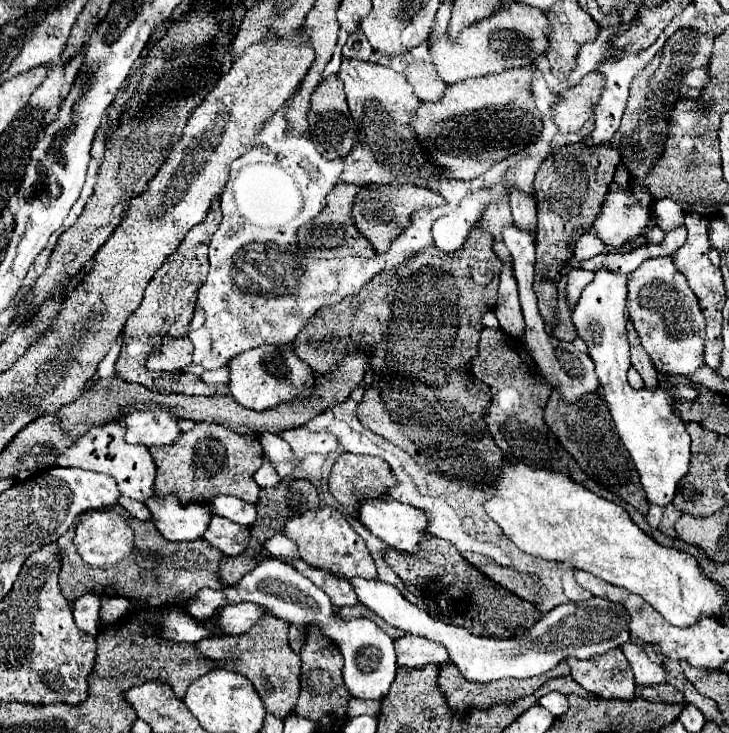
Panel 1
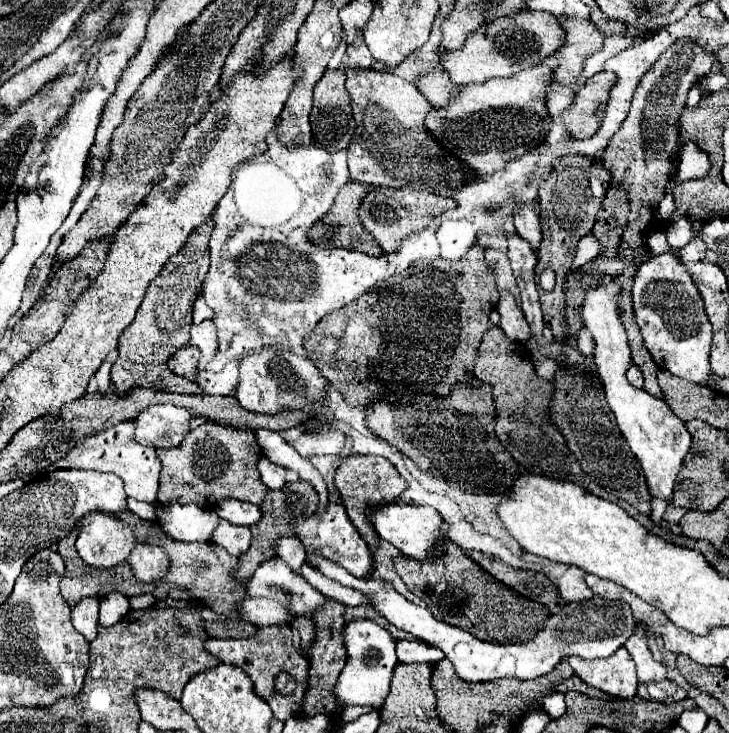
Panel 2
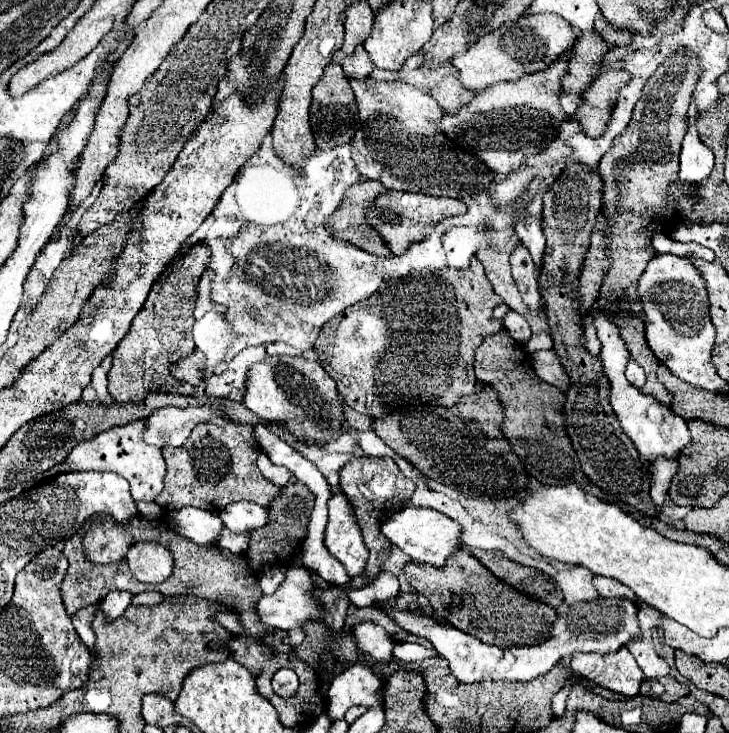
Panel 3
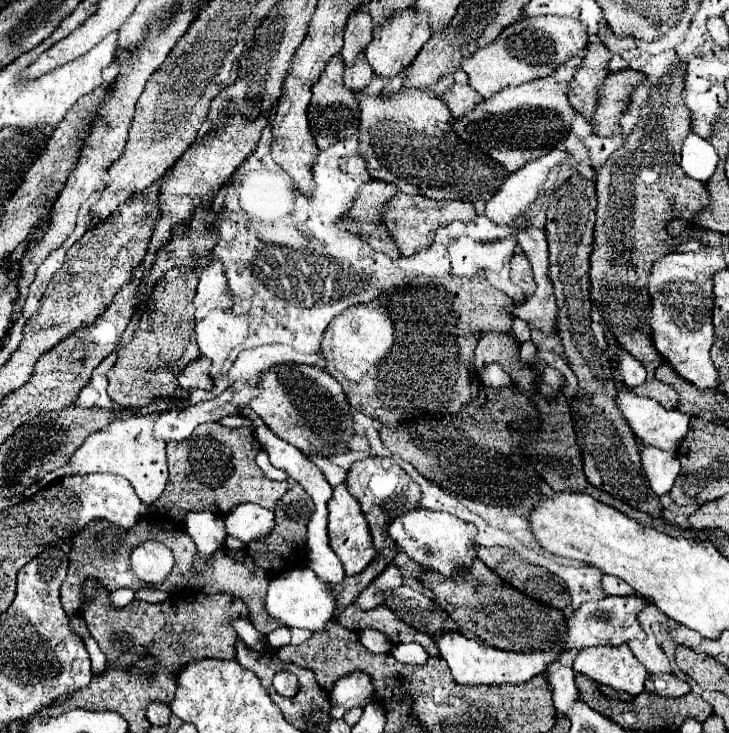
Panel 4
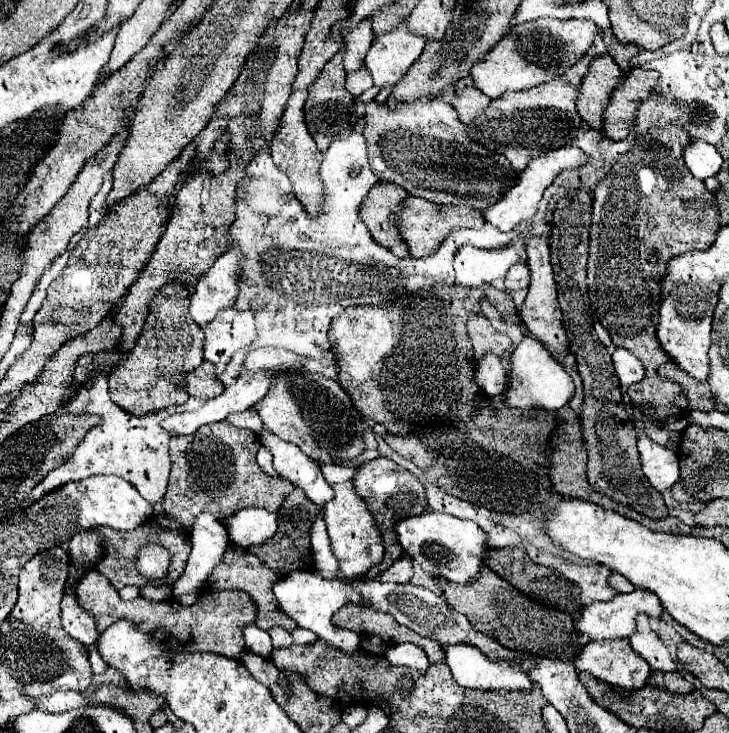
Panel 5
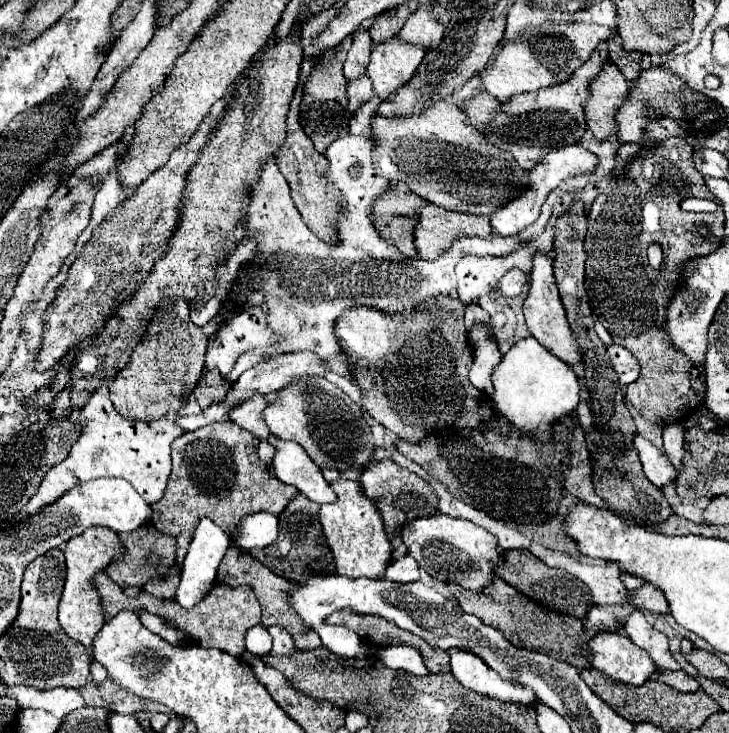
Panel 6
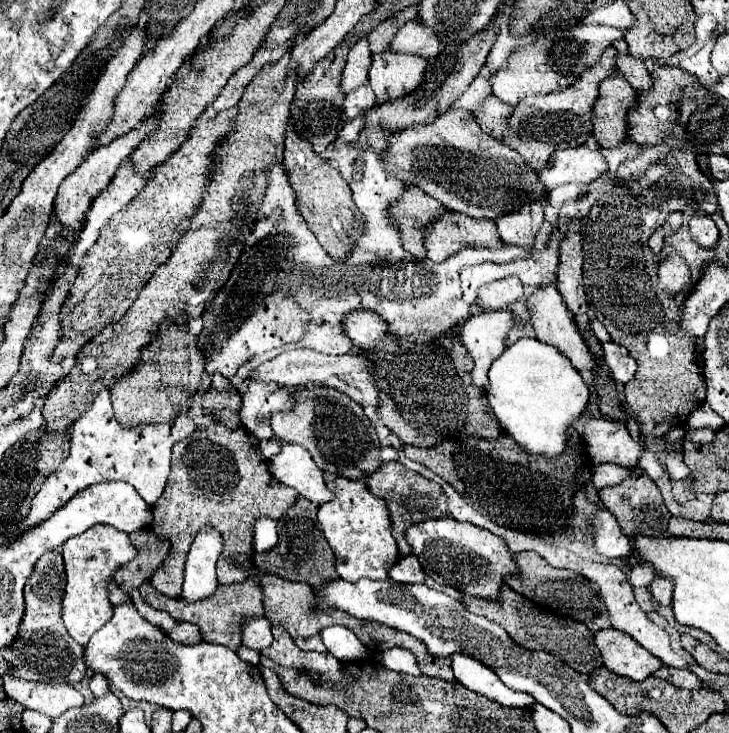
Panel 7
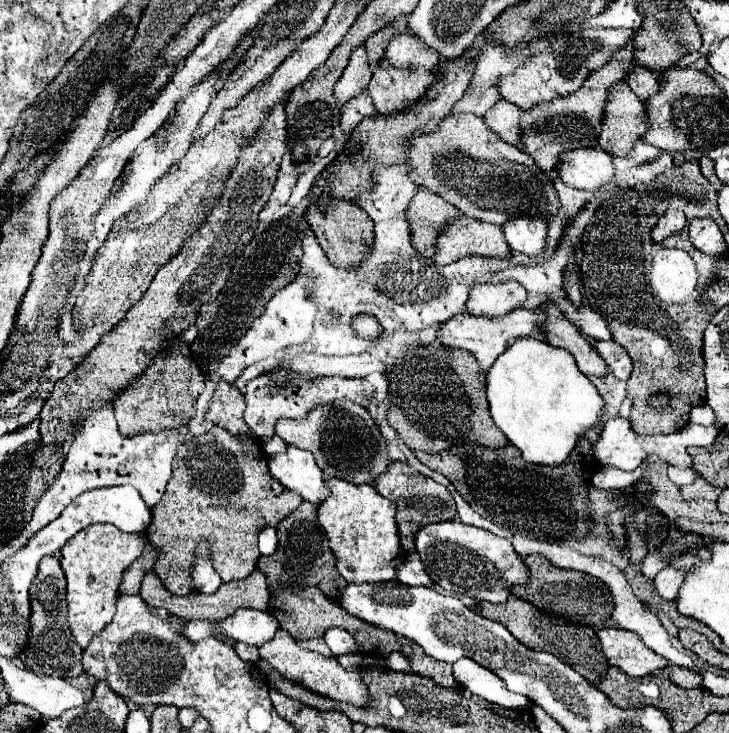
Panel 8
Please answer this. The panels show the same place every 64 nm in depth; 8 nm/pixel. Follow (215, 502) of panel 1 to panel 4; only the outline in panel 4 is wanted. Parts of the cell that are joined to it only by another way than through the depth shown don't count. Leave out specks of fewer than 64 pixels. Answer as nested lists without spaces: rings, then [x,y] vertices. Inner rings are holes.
[[[244,502],[234,506],[224,516],[226,532],[236,536],[240,542],[248,544],[260,536],[266,536],[274,526],[274,512],[252,502]]]

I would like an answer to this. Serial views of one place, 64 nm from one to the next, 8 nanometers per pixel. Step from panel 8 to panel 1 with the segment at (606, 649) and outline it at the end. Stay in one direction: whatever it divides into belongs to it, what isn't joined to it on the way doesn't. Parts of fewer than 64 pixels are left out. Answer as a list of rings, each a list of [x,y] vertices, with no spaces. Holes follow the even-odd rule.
[[[614,648],[602,656],[592,656],[588,660],[568,658],[566,662],[570,666],[570,678],[594,696],[606,700],[634,698],[636,682],[620,648]]]

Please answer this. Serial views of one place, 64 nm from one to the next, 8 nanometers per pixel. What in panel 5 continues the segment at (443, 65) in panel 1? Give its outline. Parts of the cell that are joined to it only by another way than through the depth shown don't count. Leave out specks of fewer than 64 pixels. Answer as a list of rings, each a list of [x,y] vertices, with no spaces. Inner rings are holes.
[[[538,18],[512,26],[510,32],[490,52],[486,52],[480,62],[470,68],[470,76],[474,80],[474,86],[490,98],[502,96],[506,90],[532,88],[532,84],[544,84],[556,76],[562,76],[568,66],[586,54],[596,34],[602,32],[596,30],[592,22],[582,20]]]

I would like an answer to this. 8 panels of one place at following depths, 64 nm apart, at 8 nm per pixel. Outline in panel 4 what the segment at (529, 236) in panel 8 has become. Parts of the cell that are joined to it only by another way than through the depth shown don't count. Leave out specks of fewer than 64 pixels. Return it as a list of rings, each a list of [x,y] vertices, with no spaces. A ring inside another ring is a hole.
[[[552,150],[510,174],[486,204],[486,216],[490,216],[496,224],[512,224],[526,212],[526,206],[534,204],[550,168],[564,160],[568,160],[566,152]]]

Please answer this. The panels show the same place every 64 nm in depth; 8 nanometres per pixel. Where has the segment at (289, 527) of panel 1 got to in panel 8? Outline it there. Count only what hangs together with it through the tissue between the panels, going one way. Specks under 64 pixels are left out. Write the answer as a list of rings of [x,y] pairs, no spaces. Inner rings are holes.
[[[328,478],[330,498],[318,506],[318,522],[322,524],[330,548],[336,556],[336,570],[346,582],[386,582],[396,580],[396,568],[402,564],[402,548],[396,532],[396,504],[384,500],[370,484],[352,484],[340,478]]]

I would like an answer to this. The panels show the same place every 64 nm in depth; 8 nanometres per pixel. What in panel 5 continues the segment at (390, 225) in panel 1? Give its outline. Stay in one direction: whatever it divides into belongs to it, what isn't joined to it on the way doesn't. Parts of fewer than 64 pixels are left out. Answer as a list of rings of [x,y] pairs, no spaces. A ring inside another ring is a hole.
[[[408,196],[396,210],[396,228],[398,228],[404,244],[408,246],[410,256],[414,256],[414,258],[434,254],[438,244],[446,238],[446,234],[450,234],[450,230],[454,230],[458,226],[470,228],[470,226],[482,226],[482,224],[484,224],[484,216],[480,210],[474,210],[468,206],[440,206],[430,200],[414,198],[414,196]]]

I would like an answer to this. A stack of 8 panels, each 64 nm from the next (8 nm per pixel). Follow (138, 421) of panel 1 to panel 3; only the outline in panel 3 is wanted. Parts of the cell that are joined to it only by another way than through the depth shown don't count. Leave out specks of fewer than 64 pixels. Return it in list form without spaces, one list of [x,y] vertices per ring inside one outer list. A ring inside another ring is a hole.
[[[158,408],[144,418],[142,440],[154,446],[182,446],[192,428],[200,422],[216,418],[216,412],[204,412],[204,408]]]

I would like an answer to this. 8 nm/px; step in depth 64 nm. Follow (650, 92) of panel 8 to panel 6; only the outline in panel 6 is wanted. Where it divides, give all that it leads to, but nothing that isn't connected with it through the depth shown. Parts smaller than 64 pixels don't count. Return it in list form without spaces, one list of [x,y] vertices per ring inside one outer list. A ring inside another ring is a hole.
[[[614,36],[608,38],[608,56],[610,60],[620,68],[620,72],[626,76],[626,80],[636,80],[640,76],[640,52],[628,52],[620,44],[614,42]]]

